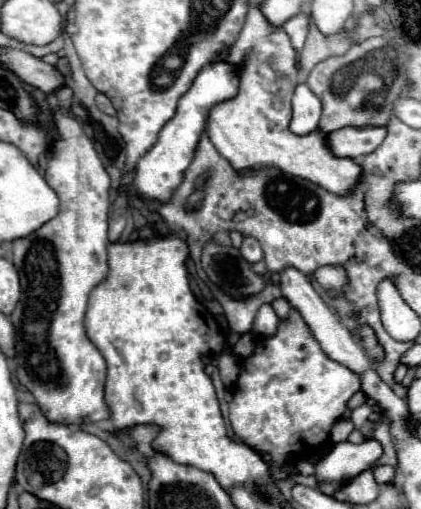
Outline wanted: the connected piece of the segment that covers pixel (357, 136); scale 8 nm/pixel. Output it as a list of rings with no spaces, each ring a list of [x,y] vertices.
[[[345,126],[337,132],[329,134],[329,146],[335,156],[347,156],[347,158],[359,158],[369,152],[373,152],[387,136],[385,126],[363,126],[353,128]]]

